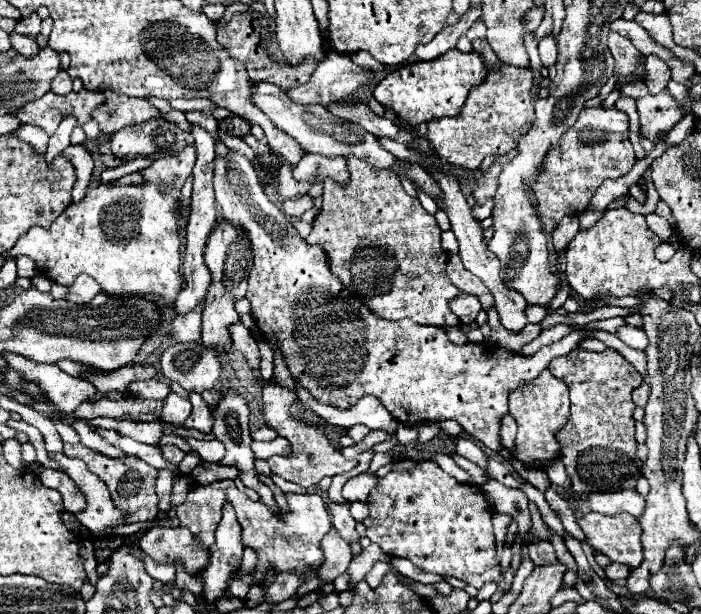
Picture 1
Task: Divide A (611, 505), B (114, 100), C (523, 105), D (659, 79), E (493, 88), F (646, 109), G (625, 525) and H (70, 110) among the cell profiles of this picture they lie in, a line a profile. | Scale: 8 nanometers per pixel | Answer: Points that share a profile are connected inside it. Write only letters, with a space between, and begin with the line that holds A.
A
B
C E
D
F
G
H

